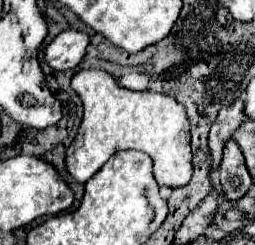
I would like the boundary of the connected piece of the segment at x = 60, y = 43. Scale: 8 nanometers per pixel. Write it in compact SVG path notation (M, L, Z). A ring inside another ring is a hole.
M66 28L60 32L44 50L44 62L54 70L72 70L80 64L82 56L86 54L88 36L84 32Z

